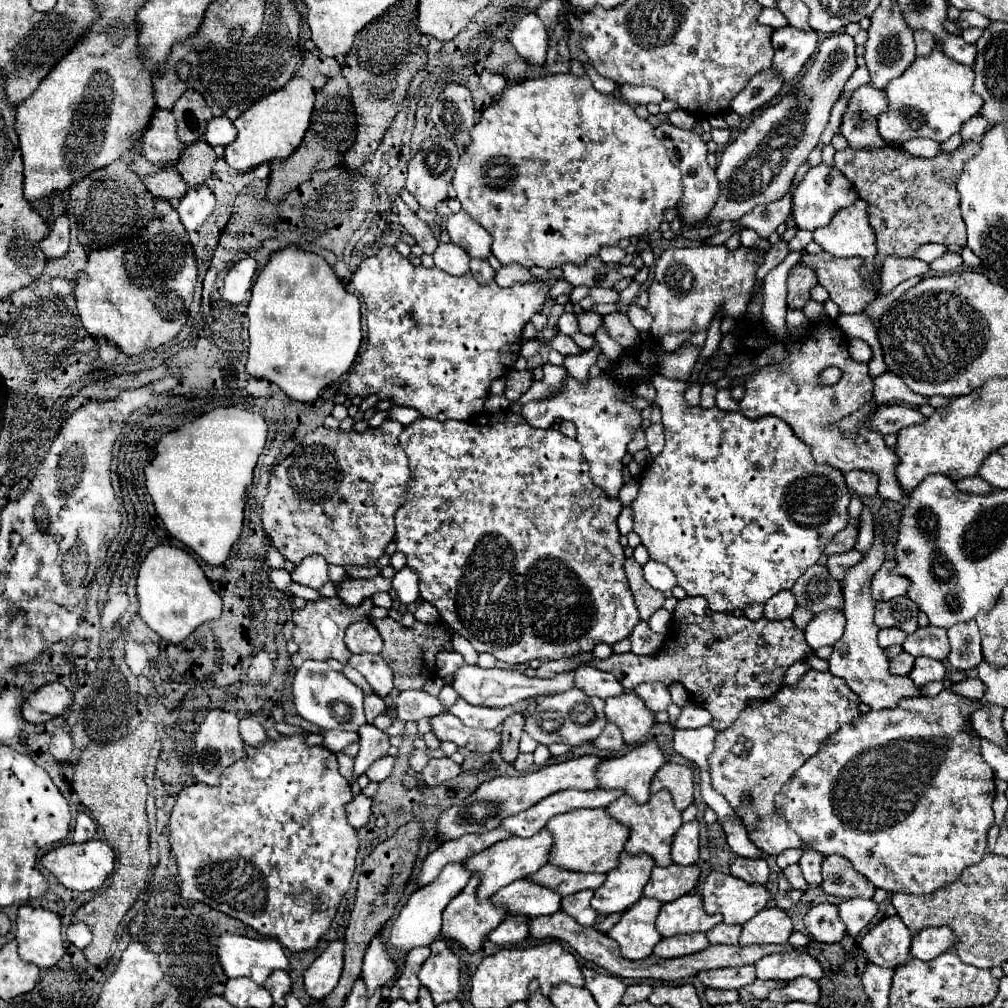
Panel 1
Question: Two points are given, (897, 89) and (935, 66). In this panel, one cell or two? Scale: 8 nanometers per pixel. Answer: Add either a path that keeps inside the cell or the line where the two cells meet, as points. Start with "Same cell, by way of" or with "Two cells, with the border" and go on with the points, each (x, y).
Same cell, by way of (918, 75)

